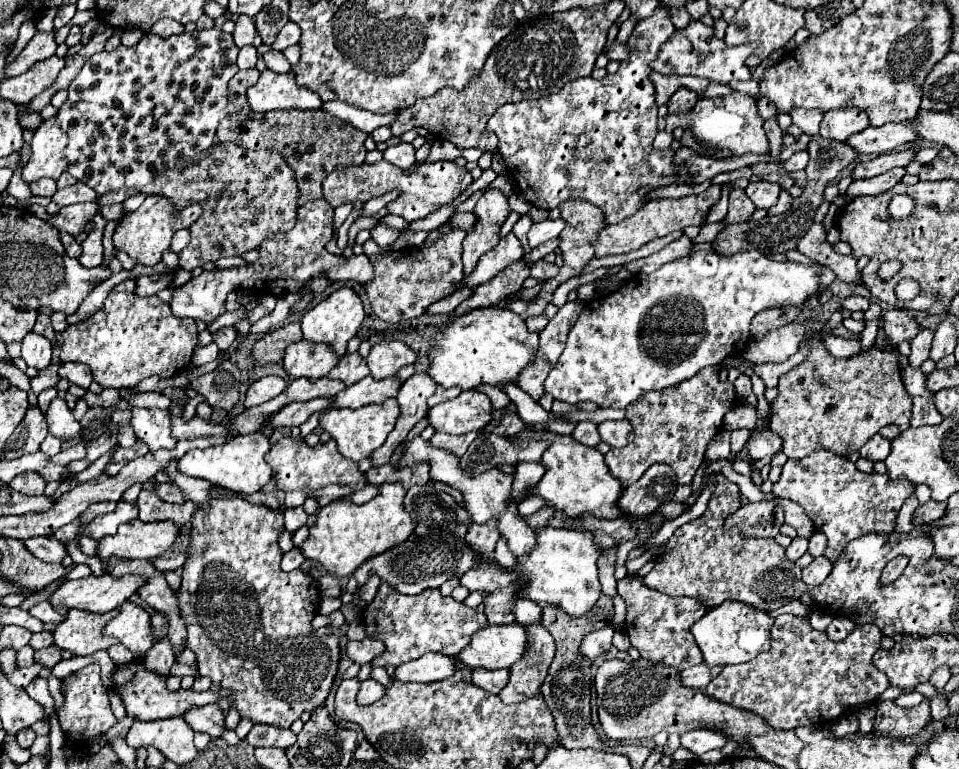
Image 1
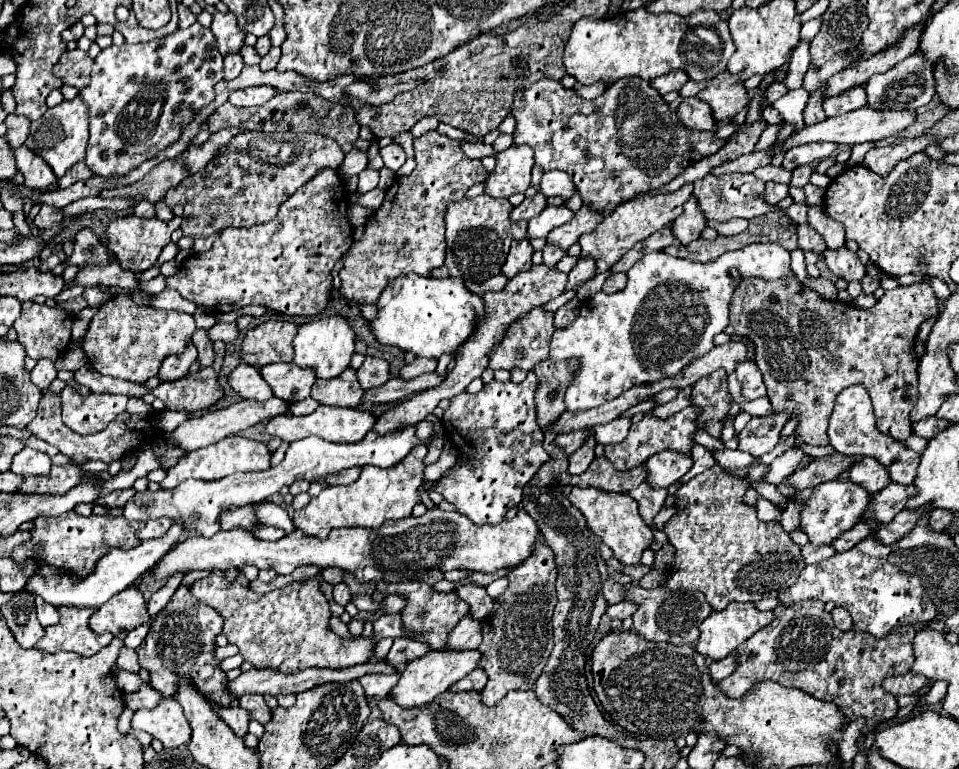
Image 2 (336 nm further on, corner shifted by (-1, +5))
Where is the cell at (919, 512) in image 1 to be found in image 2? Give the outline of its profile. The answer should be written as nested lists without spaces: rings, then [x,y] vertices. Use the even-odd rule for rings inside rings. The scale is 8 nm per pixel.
[[[890,482],[884,490],[880,490],[878,494],[874,494],[870,498],[868,508],[864,510],[864,516],[876,522],[890,522],[890,518],[894,518],[894,514],[898,514],[900,510],[906,508],[906,500],[912,498],[916,494],[914,486],[898,486],[894,482]]]

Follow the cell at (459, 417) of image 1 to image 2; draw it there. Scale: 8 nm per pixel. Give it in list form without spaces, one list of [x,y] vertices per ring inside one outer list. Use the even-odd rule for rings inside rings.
[[[530,371],[520,383],[492,380],[478,394],[462,392],[444,412],[444,430],[458,450],[460,464],[452,466],[436,482],[436,492],[474,524],[498,524],[506,512],[520,504],[522,488],[550,460],[542,448],[542,430],[536,424],[534,392],[538,378]]]

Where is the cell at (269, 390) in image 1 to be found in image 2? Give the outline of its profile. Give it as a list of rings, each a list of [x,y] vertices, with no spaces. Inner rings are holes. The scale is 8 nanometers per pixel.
[[[240,364],[228,374],[228,384],[234,392],[240,394],[240,398],[252,398],[252,400],[268,400],[272,398],[272,390],[266,386],[264,378],[260,376],[260,370],[254,366]]]

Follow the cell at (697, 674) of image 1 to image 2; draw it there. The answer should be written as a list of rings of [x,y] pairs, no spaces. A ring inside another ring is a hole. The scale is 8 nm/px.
[[[730,654],[718,662],[712,662],[710,664],[710,674],[714,678],[714,682],[720,682],[724,678],[728,678],[734,670],[736,670],[736,664],[738,664],[738,654]]]

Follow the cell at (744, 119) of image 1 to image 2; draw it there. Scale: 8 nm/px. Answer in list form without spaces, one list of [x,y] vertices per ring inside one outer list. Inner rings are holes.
[[[722,72],[706,82],[706,88],[698,94],[698,98],[710,104],[716,120],[724,120],[728,116],[736,116],[746,104],[748,94],[742,82],[734,78],[730,72]]]

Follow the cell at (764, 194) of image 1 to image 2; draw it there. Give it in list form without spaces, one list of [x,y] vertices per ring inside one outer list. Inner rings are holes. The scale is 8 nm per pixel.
[[[766,182],[766,192],[764,198],[768,204],[778,204],[788,196],[788,186],[786,184],[776,184],[776,182]]]

